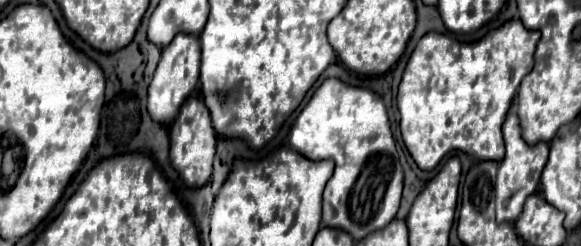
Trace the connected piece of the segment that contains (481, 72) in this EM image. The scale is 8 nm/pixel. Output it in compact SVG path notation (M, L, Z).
M518 18L504 22L496 30L490 30L478 42L458 44L456 52L450 52L450 36L446 34L428 32L420 38L398 86L400 132L418 168L432 170L450 150L462 150L466 154L476 156L478 160L502 160L504 156L502 122L516 94L516 88L534 66L532 56L538 40L540 32L524 28L524 24L520 24Z

